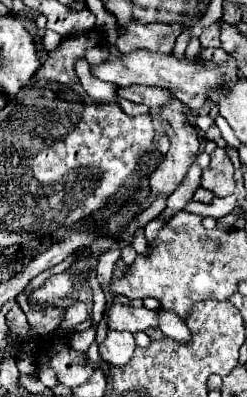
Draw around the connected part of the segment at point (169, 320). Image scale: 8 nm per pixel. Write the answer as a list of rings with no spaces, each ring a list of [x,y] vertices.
[[[158,309],[158,319],[160,319],[160,331],[166,335],[166,337],[172,337],[172,339],[176,339],[176,341],[188,341],[190,339],[190,331],[188,331],[188,327],[186,327],[186,323],[178,317],[178,315],[174,315],[172,311],[166,311],[166,309]]]

